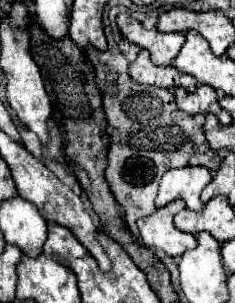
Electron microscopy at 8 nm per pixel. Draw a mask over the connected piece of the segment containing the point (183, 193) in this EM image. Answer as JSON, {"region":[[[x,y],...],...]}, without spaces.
{"region":[[[185,166],[185,168],[169,170],[161,178],[155,206],[163,208],[169,202],[181,198],[185,200],[189,210],[201,210],[203,202],[199,200],[199,196],[201,196],[201,190],[209,184],[209,180],[211,180],[211,174],[203,166]]]}

